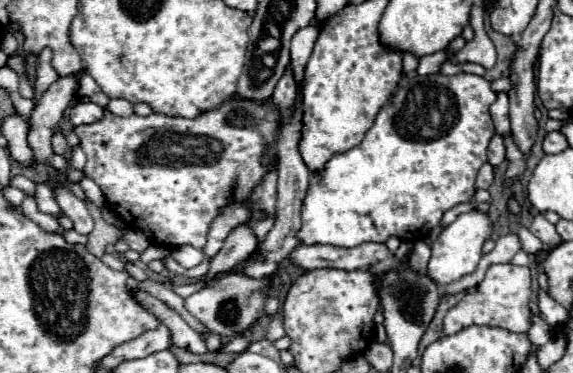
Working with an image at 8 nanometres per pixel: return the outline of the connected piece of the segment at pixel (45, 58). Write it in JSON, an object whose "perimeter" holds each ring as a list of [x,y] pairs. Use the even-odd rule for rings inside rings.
{"perimeter":[[[44,47],[36,57],[36,81],[34,81],[36,99],[54,83],[54,79],[58,79],[58,73],[52,67],[52,57],[54,53],[50,51],[50,47]]]}

